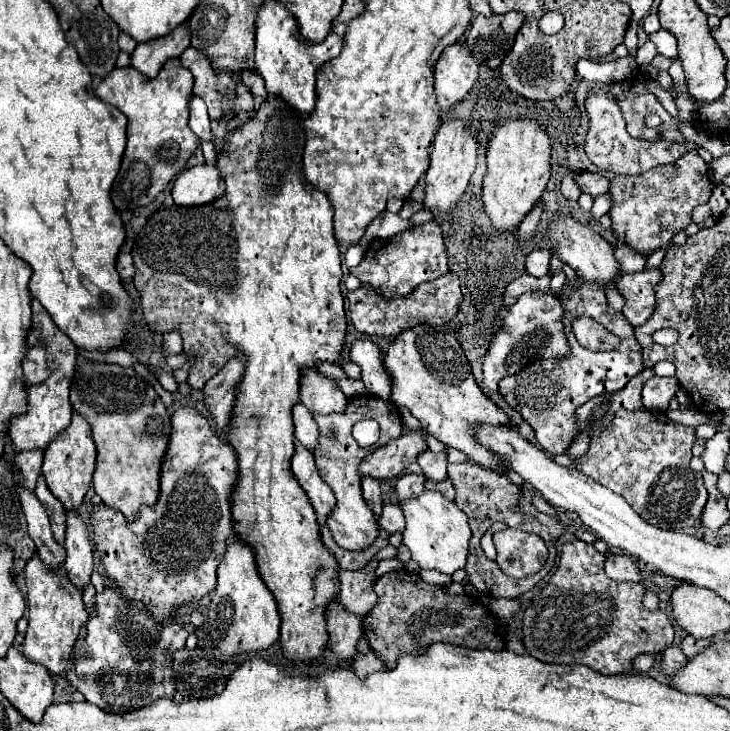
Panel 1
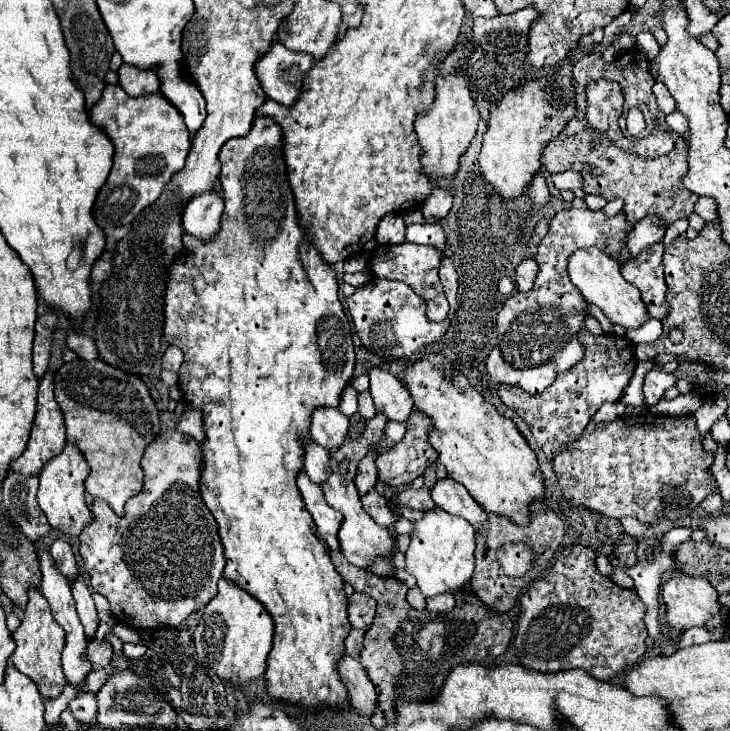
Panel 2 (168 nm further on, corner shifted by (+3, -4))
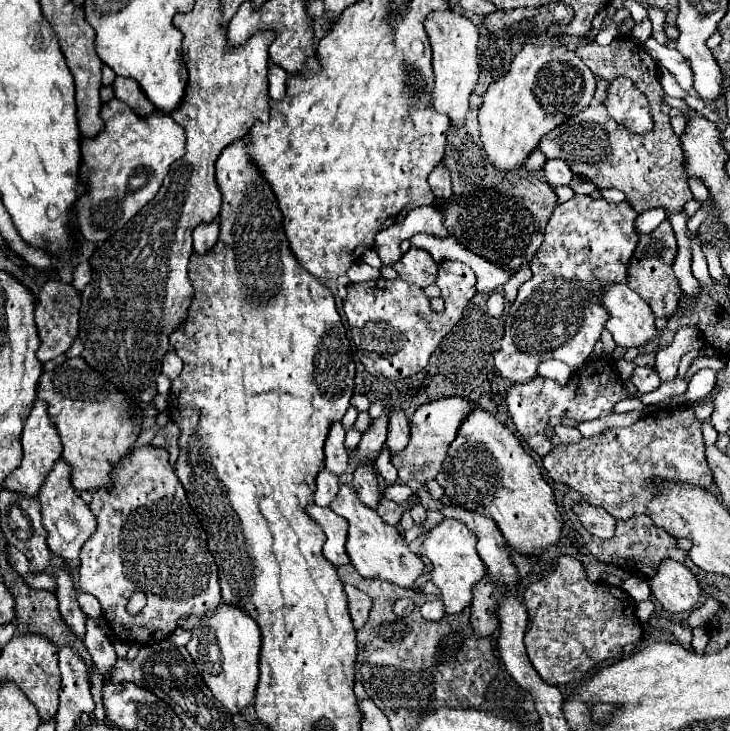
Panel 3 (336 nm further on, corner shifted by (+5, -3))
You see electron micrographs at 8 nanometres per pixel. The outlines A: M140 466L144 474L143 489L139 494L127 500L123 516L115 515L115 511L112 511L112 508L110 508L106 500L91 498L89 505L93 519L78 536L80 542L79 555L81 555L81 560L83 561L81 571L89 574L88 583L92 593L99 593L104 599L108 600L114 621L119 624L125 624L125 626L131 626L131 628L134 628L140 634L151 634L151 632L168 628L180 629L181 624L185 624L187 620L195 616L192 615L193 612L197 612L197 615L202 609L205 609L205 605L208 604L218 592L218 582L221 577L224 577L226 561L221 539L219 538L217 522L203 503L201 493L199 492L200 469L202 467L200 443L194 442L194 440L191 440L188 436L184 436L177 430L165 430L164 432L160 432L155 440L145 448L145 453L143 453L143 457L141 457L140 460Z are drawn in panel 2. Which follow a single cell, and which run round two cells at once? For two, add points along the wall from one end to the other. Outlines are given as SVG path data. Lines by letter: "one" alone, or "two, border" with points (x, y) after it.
A: one

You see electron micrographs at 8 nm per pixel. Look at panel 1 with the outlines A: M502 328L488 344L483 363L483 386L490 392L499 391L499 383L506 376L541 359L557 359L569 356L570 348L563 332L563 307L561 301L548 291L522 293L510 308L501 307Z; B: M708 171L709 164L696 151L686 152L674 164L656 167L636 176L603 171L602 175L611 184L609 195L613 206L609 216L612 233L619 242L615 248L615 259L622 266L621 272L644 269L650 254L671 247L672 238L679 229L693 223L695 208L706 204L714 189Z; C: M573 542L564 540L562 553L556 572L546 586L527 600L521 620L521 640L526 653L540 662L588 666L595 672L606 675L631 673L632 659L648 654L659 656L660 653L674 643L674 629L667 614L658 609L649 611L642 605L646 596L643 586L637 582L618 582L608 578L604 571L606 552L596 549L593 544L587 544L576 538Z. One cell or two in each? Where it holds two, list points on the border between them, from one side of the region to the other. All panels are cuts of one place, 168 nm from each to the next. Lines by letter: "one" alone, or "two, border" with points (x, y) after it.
A: one
B: two, border (619, 245), (625, 244), (635, 252), (646, 257)
C: one

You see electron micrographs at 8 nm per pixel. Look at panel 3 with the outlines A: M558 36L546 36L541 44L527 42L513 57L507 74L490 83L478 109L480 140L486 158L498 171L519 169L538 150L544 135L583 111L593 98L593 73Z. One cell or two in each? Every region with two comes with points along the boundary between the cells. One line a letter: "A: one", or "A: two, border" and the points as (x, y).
A: one

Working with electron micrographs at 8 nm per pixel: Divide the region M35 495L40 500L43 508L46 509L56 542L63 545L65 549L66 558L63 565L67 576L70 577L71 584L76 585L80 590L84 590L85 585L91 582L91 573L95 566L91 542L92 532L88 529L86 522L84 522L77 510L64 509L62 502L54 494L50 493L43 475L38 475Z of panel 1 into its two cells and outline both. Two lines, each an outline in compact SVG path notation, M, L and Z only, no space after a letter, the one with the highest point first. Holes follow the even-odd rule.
M38 475L35 495L36 498L40 500L43 508L46 509L51 524L51 530L56 542L60 545L64 545L66 531L66 509L64 509L62 502L60 502L54 494L50 493L45 479L43 479L43 475Z
M66 510L65 521L63 548L66 558L63 565L71 584L84 590L85 585L91 582L91 573L95 566L91 542L92 532L77 510Z

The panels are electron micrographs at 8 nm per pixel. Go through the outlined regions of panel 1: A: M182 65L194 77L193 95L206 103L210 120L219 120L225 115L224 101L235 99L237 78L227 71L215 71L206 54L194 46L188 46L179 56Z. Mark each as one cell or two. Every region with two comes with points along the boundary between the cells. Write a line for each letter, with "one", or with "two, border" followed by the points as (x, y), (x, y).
A: one

